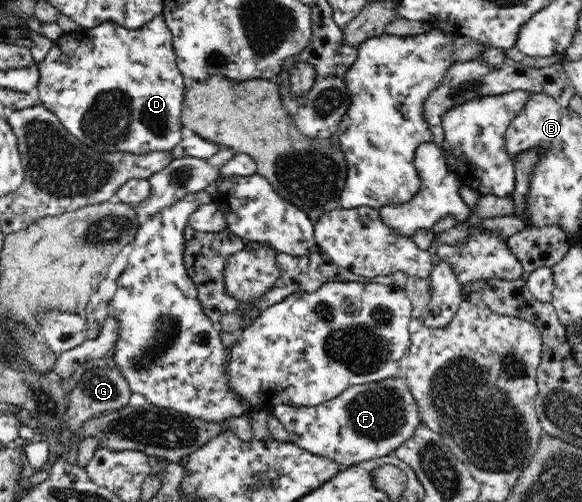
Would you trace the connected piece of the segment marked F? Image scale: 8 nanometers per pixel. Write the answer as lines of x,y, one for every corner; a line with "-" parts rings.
400,377
353,386
339,397
312,408
281,404
273,411
274,418
290,434
292,443
309,453
336,461
341,468
394,455
421,425
415,398

